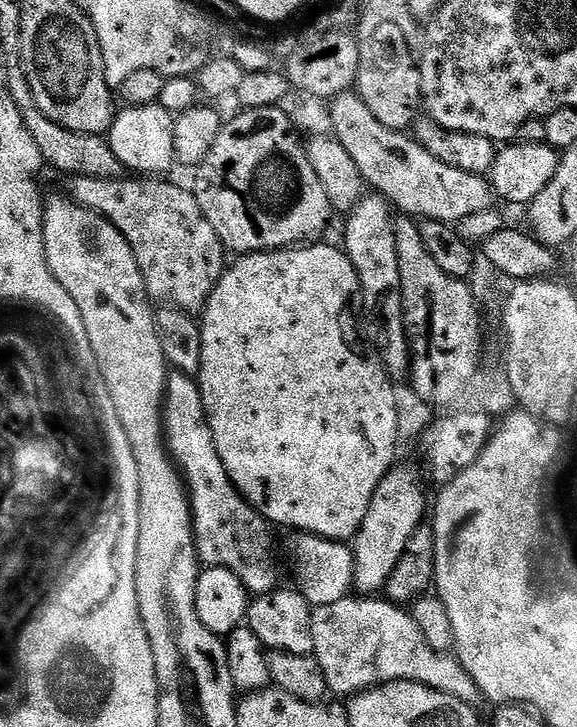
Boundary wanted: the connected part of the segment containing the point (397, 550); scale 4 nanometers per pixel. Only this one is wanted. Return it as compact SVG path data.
M393 467L386 478L382 478L378 490L374 490L370 510L366 510L366 518L354 537L354 588L360 594L376 594L383 589L394 566L398 566L398 558L402 558L402 554L408 549L410 538L425 523L426 513L430 508L430 496L428 500L424 493L425 481L421 473L416 473L412 468L400 467Z

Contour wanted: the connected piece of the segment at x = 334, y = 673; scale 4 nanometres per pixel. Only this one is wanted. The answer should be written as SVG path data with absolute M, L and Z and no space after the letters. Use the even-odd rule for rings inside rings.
M345 598L338 602L321 604L313 607L312 625L314 626L314 655L326 674L329 693L351 698L357 692L366 692L370 688L378 688L395 680L409 680L415 684L425 684L442 694L450 694L450 698L458 698L462 702L476 706L482 697L474 678L466 674L455 655L434 650L426 638L422 638L422 630L418 630L416 619L403 607L397 606L384 598Z

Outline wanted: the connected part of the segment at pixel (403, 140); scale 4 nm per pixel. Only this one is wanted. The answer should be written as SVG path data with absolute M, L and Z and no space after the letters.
M343 92L329 105L333 135L349 151L365 183L378 191L403 215L455 225L464 218L486 212L496 202L491 183L484 177L444 164L411 135L390 130L374 117L359 93Z

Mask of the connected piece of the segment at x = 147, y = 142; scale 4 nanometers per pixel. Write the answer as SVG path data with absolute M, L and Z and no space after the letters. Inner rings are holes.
M161 104L138 105L136 107L124 106L116 113L116 120L112 123L112 128L106 133L108 144L118 154L118 162L124 164L125 169L132 174L143 174L148 178L156 178L161 174L168 174L172 166L177 163L175 154L175 124L177 117L171 112L167 112Z

